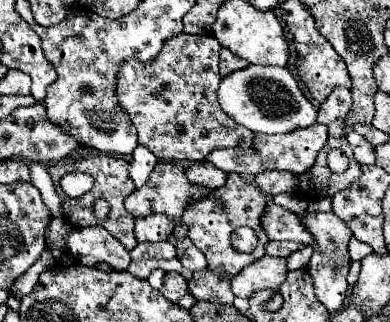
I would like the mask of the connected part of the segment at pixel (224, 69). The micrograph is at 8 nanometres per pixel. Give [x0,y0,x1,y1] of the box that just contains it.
[220,47,250,77]

